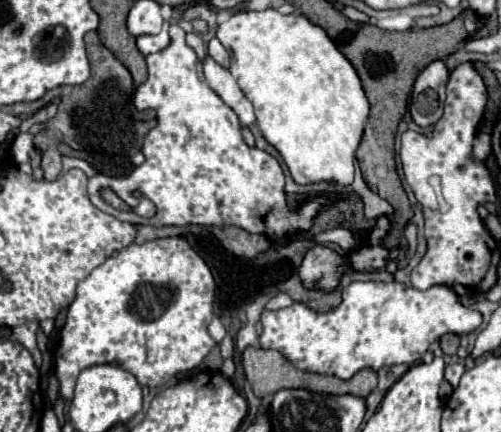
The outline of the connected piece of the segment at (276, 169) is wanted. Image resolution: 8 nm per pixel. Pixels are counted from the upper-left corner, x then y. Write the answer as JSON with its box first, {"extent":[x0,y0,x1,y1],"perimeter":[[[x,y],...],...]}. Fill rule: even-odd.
{"extent":[87,24,315,240],"perimeter":[[[171,24],[171,46],[149,54],[147,68],[149,78],[135,90],[135,108],[137,110],[155,110],[157,112],[157,126],[145,136],[143,140],[143,156],[145,162],[137,166],[131,176],[127,178],[111,178],[105,174],[97,174],[89,178],[87,192],[89,200],[101,212],[107,212],[119,220],[131,224],[153,224],[153,226],[185,226],[185,224],[201,224],[201,226],[237,226],[253,234],[269,234],[271,240],[281,240],[285,234],[295,230],[309,230],[315,218],[315,202],[303,204],[297,212],[291,212],[285,202],[283,192],[283,172],[279,162],[263,150],[251,148],[243,142],[241,126],[237,114],[209,88],[203,76],[203,64],[199,62],[195,50],[185,42],[185,30],[177,24]],[[111,188],[115,190],[129,206],[137,206],[139,198],[133,192],[141,192],[157,206],[157,214],[153,218],[141,218],[131,212],[115,210],[113,206],[101,200],[101,190]]]}

